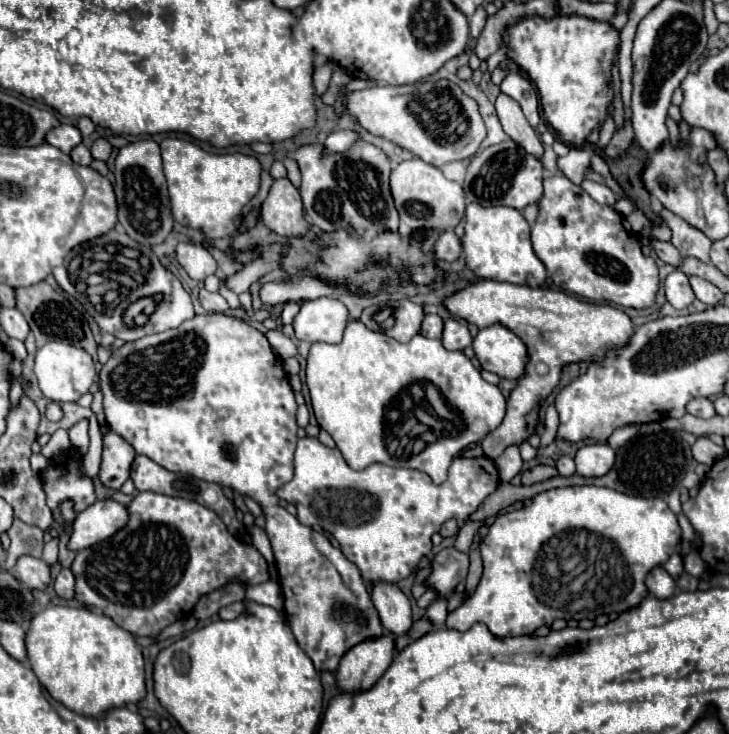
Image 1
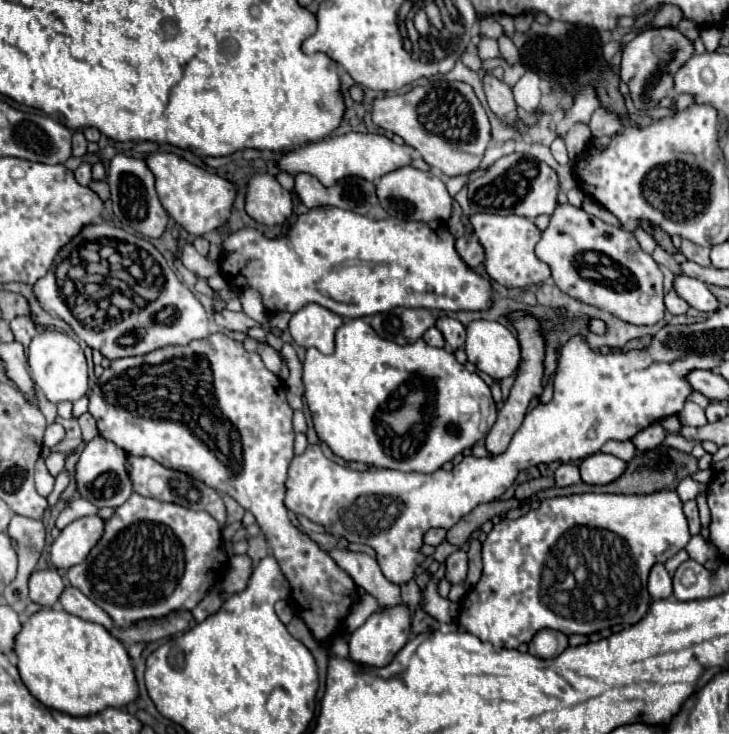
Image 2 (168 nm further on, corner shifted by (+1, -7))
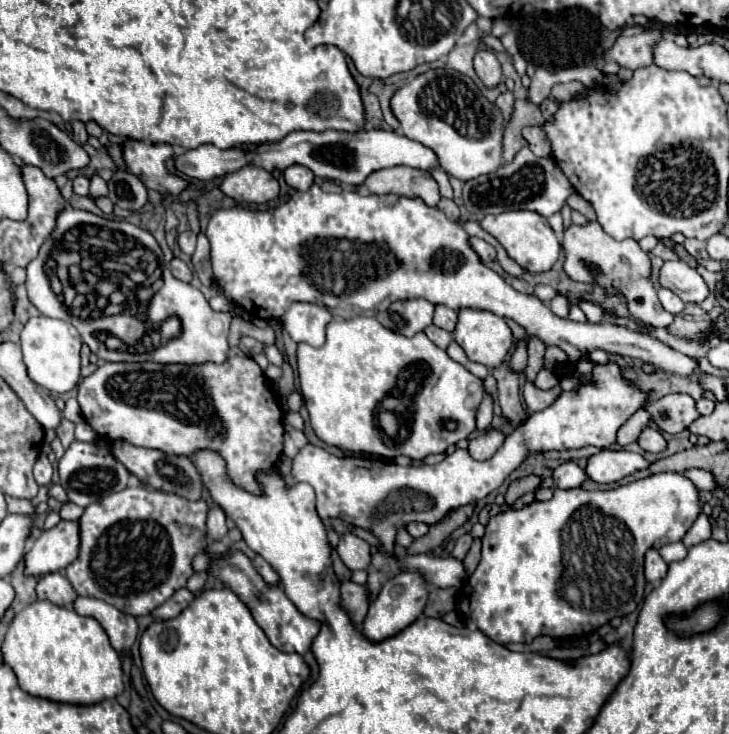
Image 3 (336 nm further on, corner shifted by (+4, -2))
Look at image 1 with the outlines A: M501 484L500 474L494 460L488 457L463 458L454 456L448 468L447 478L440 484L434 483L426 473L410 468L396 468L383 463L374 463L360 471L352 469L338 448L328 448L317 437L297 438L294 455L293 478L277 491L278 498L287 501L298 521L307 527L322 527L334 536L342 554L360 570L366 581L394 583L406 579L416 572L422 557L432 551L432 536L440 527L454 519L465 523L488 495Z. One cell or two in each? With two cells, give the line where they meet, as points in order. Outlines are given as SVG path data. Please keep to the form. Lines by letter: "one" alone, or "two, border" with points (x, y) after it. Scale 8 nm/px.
A: one

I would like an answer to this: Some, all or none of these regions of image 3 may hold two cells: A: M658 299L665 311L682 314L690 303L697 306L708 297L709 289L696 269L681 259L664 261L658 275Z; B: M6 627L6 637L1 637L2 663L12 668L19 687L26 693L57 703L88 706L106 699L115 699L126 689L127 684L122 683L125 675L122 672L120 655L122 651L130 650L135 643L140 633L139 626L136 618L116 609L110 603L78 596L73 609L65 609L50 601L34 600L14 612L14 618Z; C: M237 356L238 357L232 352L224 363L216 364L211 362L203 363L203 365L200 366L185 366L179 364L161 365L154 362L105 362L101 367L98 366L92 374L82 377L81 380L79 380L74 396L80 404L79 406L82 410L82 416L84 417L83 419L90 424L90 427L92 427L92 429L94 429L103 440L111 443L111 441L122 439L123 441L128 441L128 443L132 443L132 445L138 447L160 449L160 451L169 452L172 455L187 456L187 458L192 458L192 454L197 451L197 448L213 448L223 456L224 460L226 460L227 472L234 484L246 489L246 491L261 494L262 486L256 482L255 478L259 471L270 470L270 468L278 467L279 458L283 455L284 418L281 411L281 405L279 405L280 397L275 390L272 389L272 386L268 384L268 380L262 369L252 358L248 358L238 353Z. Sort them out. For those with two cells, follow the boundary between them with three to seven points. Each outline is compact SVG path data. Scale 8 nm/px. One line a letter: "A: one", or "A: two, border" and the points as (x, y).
A: two, border (659, 287), (671, 290), (687, 305)
B: two, border (73, 607), (78, 614), (91, 616), (105, 632), (111, 646), (120, 654)
C: one

